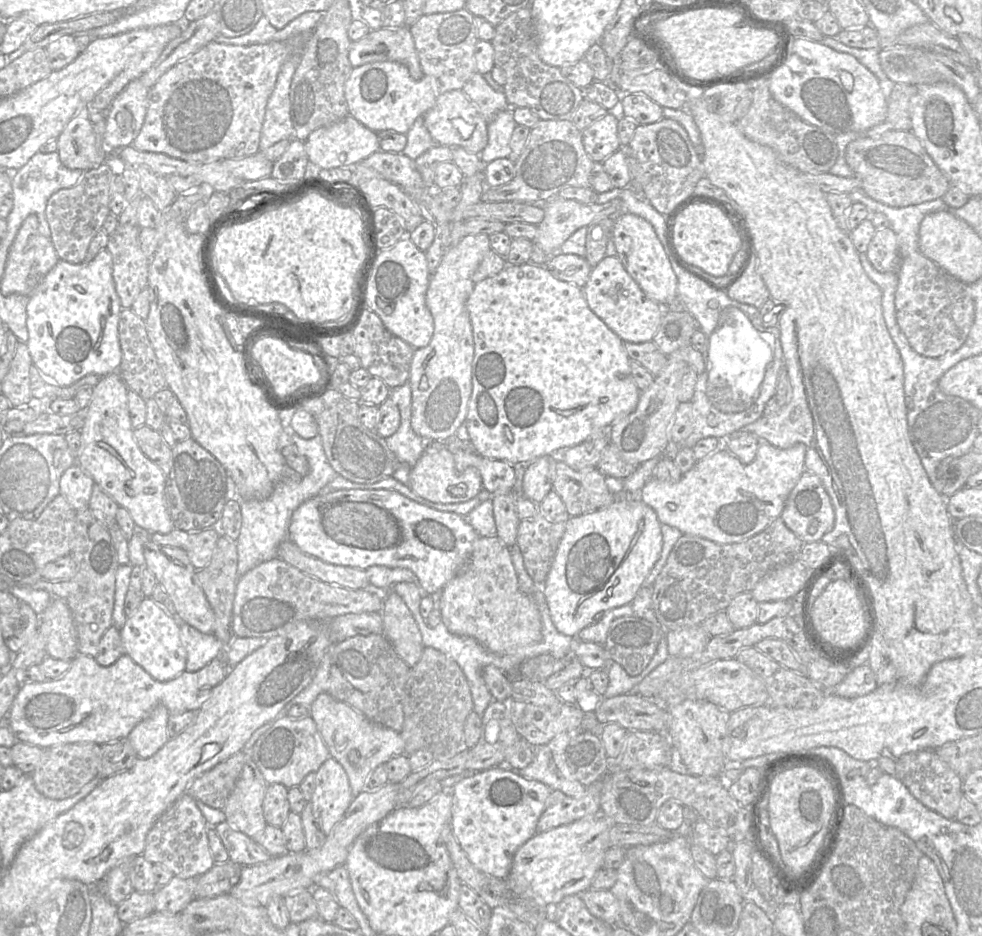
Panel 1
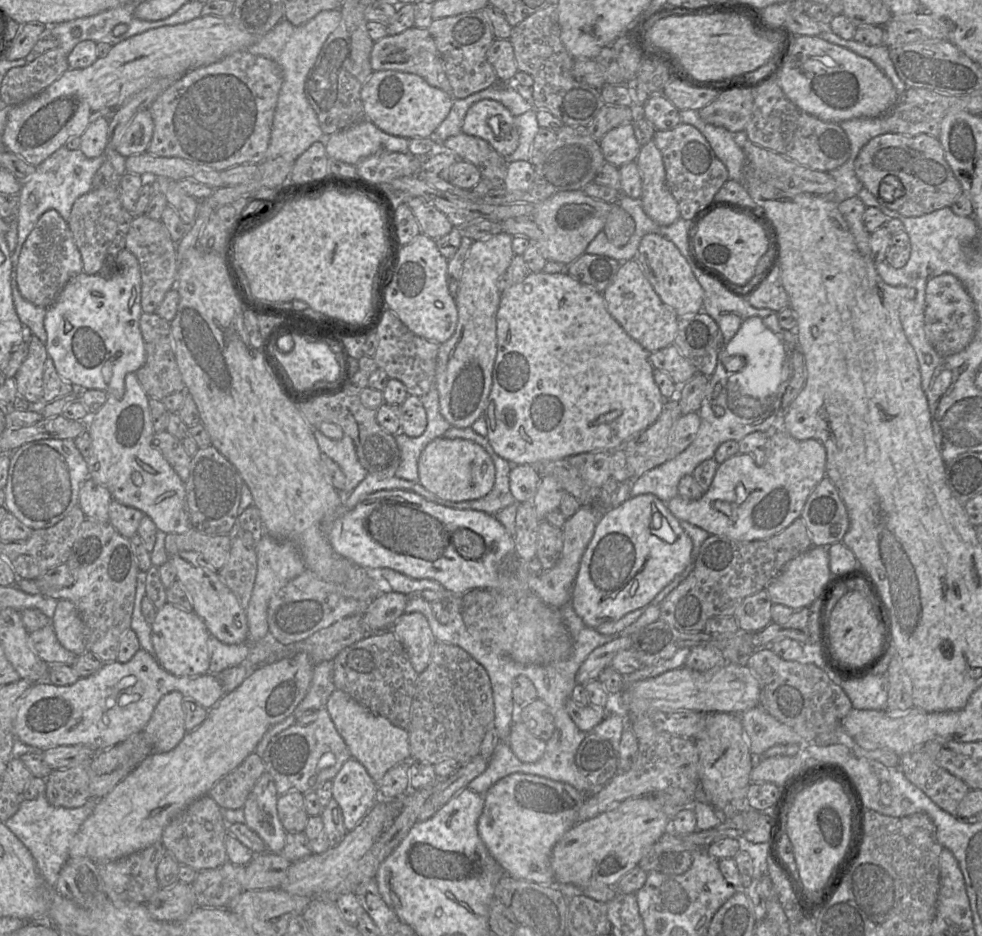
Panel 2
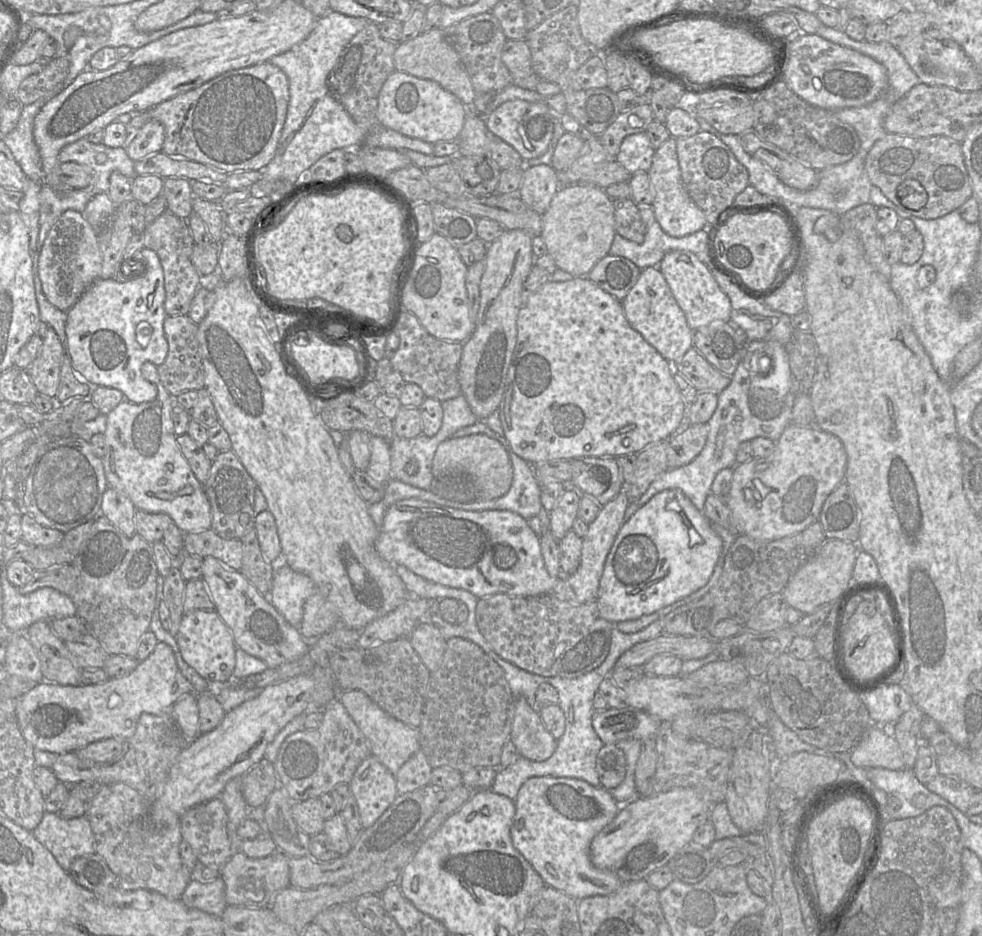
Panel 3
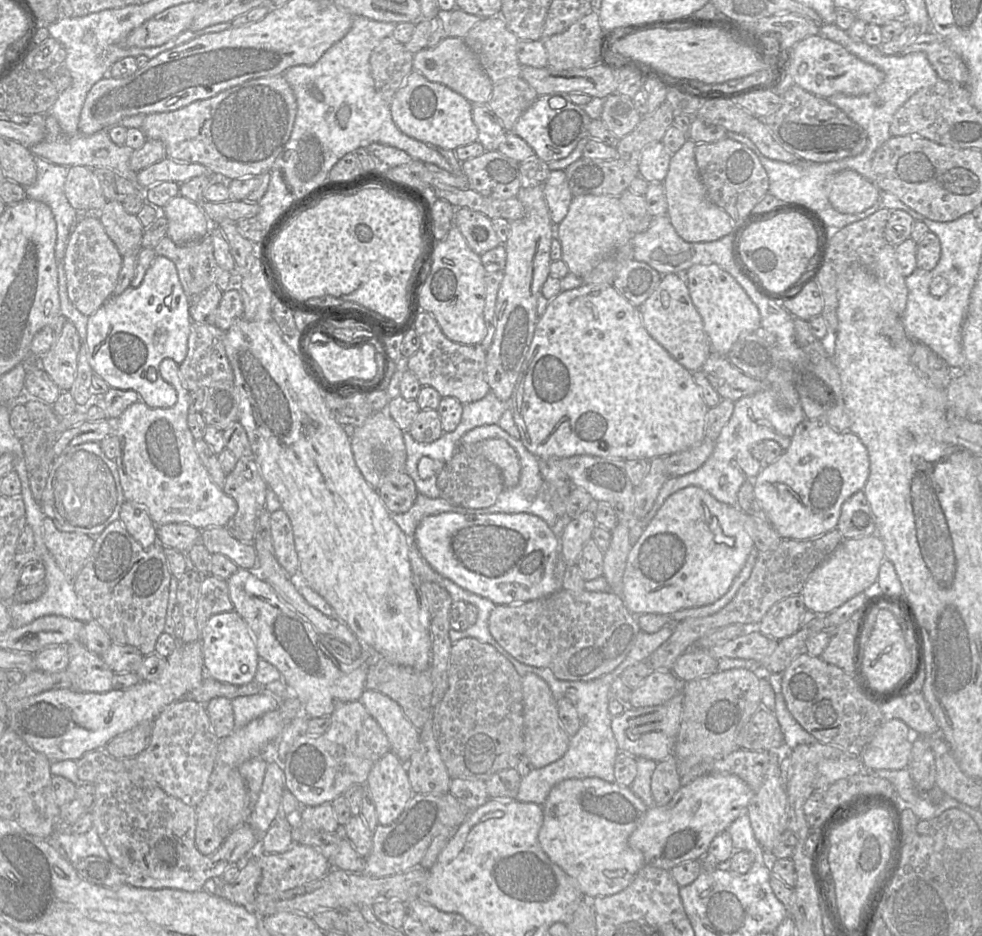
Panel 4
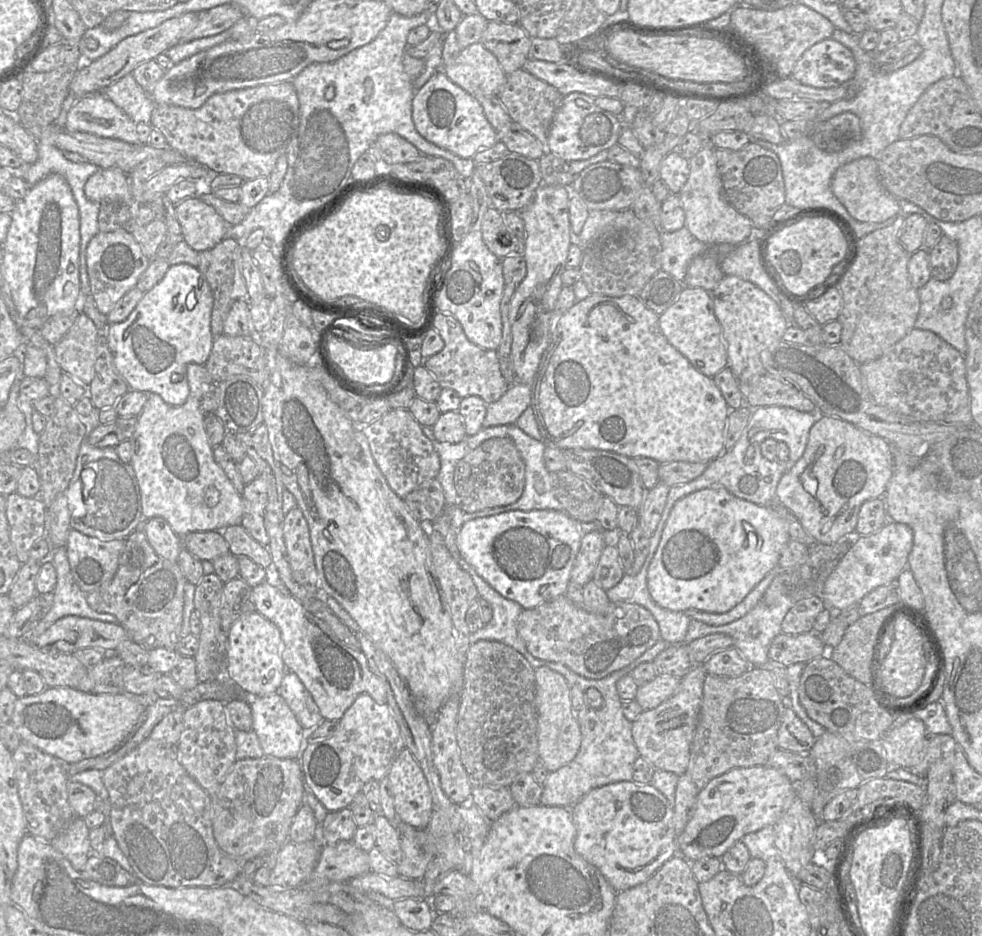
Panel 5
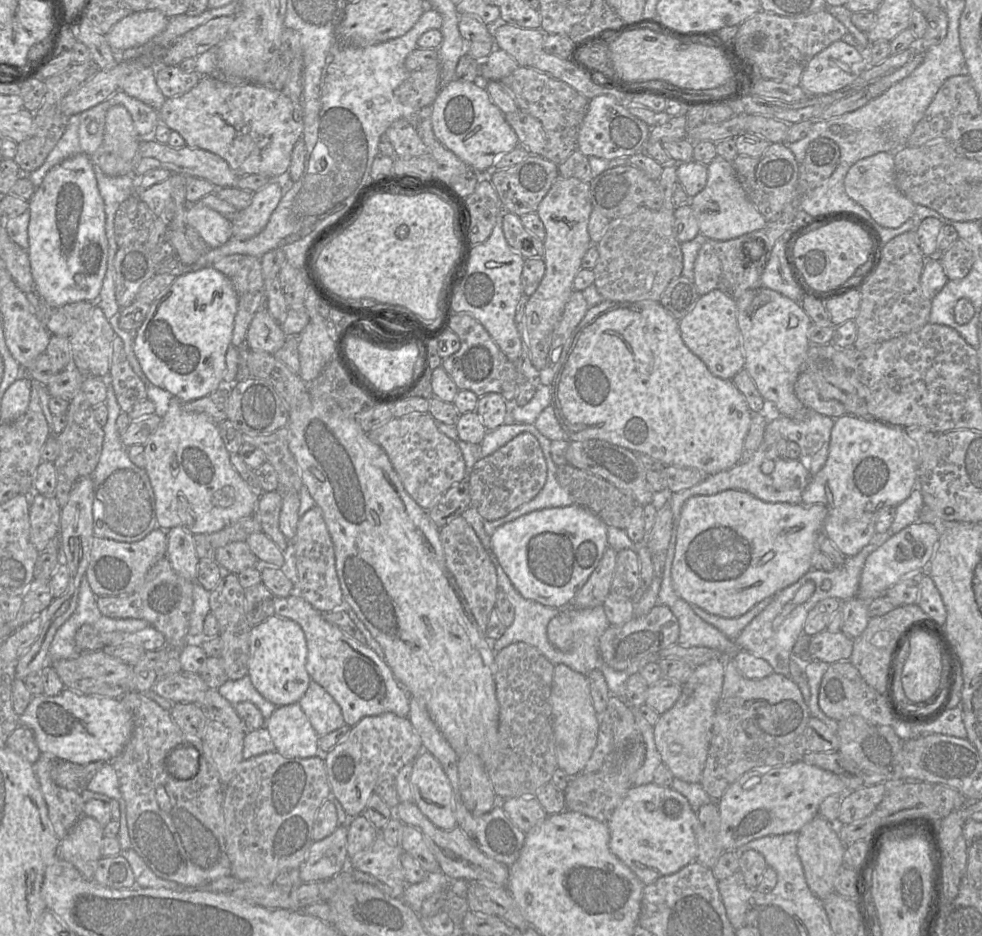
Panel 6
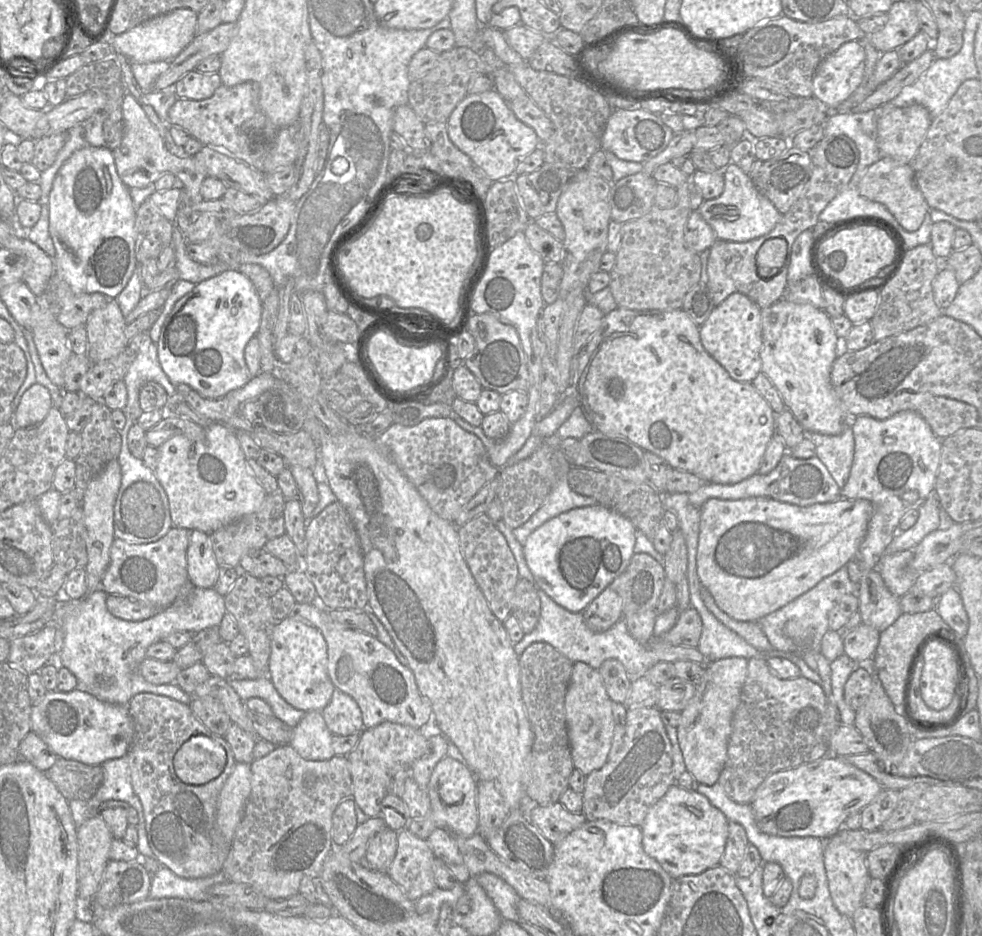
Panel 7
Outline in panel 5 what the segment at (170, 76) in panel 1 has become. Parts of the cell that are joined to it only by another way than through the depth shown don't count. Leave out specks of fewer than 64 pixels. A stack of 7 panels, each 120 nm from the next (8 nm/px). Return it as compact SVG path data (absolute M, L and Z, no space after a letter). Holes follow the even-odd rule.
M291 82L263 84L251 88L231 90L210 96L196 109L156 103L150 124L166 138L168 147L194 163L217 173L237 175L245 180L268 177L280 156L296 136L300 124L300 104Z

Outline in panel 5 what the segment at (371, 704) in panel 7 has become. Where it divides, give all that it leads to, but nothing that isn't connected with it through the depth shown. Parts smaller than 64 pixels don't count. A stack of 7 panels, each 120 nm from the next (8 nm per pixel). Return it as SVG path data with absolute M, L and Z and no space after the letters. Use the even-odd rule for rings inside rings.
M262 582L252 587L251 600L255 611L279 628L287 672L298 676L324 720L339 721L360 694L369 695L379 704L387 703L386 687L369 668L363 652L346 645L325 622L312 615L287 591Z

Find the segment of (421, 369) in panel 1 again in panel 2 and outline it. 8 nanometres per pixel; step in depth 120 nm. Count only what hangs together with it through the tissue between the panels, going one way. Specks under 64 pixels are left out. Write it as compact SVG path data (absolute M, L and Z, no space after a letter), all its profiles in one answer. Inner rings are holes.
M502 231L490 238L473 241L463 262L454 297L458 322L454 334L440 344L435 373L439 411L453 428L468 428L482 417L493 382L496 357L496 314L504 291L503 279L515 253L513 236Z

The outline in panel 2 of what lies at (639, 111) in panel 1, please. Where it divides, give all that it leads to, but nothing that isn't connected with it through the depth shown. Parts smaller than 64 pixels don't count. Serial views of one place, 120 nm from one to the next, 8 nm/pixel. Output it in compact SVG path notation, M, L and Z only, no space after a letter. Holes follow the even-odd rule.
M652 95L642 108L642 116L656 131L668 131L681 124L679 110L664 96Z

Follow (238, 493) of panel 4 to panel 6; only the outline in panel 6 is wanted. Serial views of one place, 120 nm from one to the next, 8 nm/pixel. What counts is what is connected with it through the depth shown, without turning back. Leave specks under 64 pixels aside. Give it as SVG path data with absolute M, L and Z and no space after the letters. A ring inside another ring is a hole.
M280 491L262 492L254 513L260 522L261 532L273 540L282 552L293 545L279 529L283 497Z

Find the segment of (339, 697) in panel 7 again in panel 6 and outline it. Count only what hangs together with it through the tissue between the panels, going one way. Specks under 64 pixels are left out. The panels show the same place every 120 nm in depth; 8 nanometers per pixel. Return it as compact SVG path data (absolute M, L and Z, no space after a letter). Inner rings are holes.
M314 681L310 682L298 704L319 736L346 725L338 703Z

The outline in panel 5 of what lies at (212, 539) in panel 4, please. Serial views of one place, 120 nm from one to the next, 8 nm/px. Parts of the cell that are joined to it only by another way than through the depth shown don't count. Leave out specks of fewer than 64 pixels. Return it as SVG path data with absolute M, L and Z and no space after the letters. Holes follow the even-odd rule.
M241 524L228 526L221 534L229 545L230 554L247 557L263 568L272 564L268 548L253 539Z

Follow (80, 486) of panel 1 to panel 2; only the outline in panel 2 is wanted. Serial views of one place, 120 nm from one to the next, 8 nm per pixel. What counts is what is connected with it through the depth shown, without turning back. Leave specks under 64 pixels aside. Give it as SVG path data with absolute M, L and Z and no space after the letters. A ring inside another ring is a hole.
M90 477L82 483L79 490L78 507L86 518L108 523L109 505L112 501L113 498L108 489Z

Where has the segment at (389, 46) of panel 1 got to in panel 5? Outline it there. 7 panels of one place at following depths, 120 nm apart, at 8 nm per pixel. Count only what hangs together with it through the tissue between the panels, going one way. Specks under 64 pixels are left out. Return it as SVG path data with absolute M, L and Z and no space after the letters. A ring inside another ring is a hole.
M480 42L461 50L454 62L443 65L441 70L476 99L499 98L507 80L496 56Z

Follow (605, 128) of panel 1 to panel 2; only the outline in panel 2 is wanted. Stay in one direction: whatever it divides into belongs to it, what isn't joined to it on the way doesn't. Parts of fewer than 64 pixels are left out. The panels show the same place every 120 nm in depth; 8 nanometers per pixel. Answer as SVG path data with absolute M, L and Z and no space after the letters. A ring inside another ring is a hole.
M631 124L618 126L607 132L599 141L599 146L606 162L616 167L635 162L641 148Z

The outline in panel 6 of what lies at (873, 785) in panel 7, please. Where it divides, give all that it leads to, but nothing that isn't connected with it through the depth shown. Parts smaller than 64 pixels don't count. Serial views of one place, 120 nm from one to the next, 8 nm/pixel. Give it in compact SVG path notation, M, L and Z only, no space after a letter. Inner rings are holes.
M802 761L781 767L761 767L748 771L730 785L715 802L720 814L717 839L727 852L735 851L744 844L765 836L797 834L804 825L818 816L819 807L826 798L832 795L844 796L860 787L865 786L857 777L838 775Z

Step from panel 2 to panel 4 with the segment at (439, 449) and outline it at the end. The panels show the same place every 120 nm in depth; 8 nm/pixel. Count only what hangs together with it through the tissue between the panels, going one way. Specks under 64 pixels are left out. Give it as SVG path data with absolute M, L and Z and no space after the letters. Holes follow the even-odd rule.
M486 439L471 445L460 445L460 451L468 454L481 455L495 464L503 479L506 489L518 483L520 475L520 461L515 450L502 439Z

